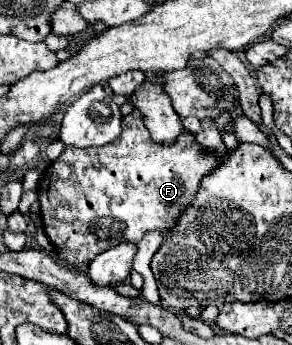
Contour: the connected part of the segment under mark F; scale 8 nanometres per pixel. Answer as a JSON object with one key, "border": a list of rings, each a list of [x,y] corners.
{"border":[[[139,110],[123,116],[121,126],[122,133],[115,144],[99,148],[66,146],[65,152],[43,172],[43,178],[39,182],[37,192],[45,192],[39,198],[45,234],[51,244],[55,244],[59,258],[71,266],[83,266],[87,260],[91,260],[91,256],[97,256],[99,252],[115,248],[121,242],[139,242],[145,234],[155,230],[163,236],[171,236],[181,214],[195,202],[201,180],[211,174],[223,160],[217,152],[207,152],[201,148],[191,132],[179,134],[177,140],[169,144],[151,142]]]}

